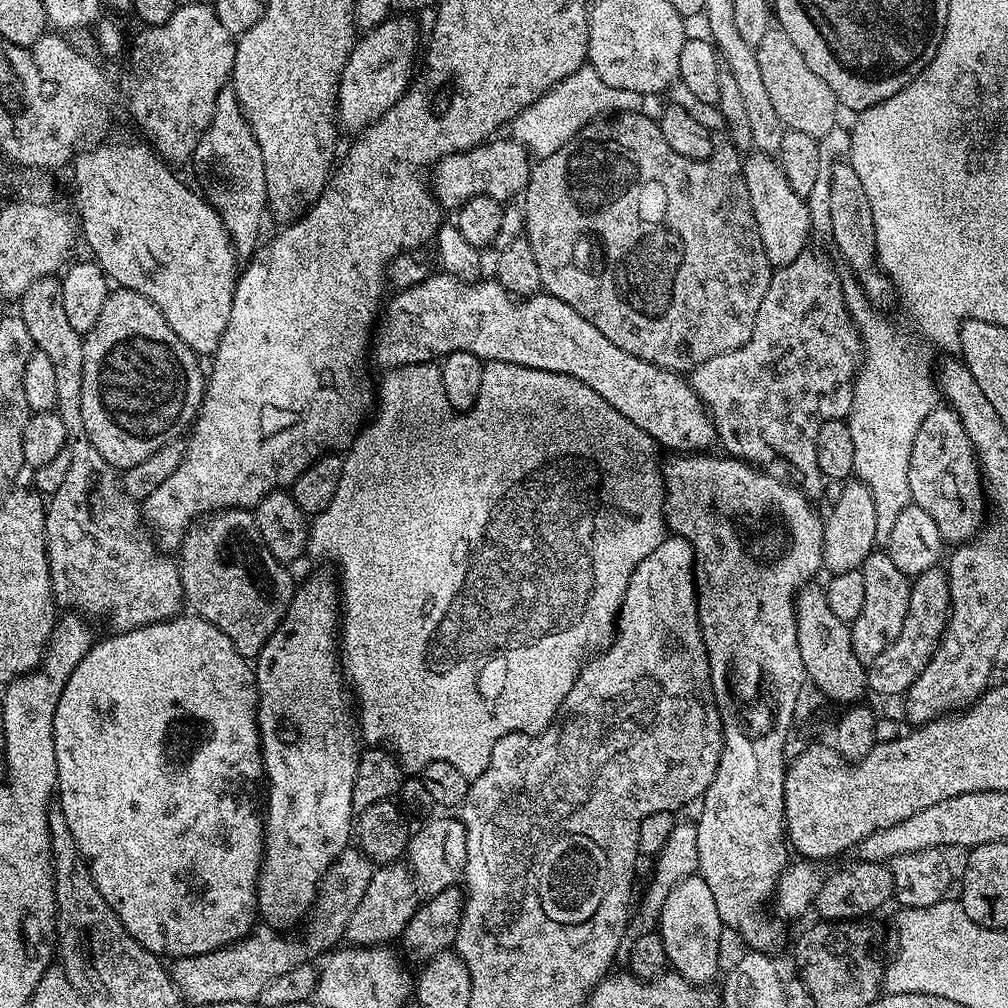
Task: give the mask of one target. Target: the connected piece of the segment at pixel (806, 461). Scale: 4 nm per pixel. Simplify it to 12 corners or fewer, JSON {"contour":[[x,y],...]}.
{"contour":[[820,252],[773,271],[752,336],[696,365],[727,455],[823,493],[818,430],[862,363]]}

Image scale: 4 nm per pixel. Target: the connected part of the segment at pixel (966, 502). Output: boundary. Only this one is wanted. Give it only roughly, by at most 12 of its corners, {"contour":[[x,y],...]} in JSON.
{"contour":[[937,406],[910,450],[912,503],[949,545],[985,527],[976,450]]}

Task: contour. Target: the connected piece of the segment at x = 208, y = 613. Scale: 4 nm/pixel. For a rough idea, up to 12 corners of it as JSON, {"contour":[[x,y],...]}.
{"contour":[[249,509],[180,542],[187,607],[256,657],[286,618],[292,576]]}

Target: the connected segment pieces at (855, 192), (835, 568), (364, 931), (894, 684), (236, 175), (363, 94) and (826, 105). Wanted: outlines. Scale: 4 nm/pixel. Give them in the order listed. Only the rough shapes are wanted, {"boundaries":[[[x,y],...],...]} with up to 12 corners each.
{"boundaries":[[[851,162],[831,165],[831,243],[874,306],[898,293],[876,255],[874,210]],[[849,478],[824,520],[824,568],[863,569],[877,547],[874,494]],[[377,867],[347,943],[399,941],[417,907],[411,871]],[[939,567],[915,577],[902,634],[867,665],[899,697],[930,662],[952,607]],[[224,87],[194,156],[237,257],[266,220],[266,170],[236,91]],[[392,14],[352,46],[336,91],[358,134],[409,91],[420,32]],[[790,34],[754,47],[774,114],[821,140],[842,109]]]}

